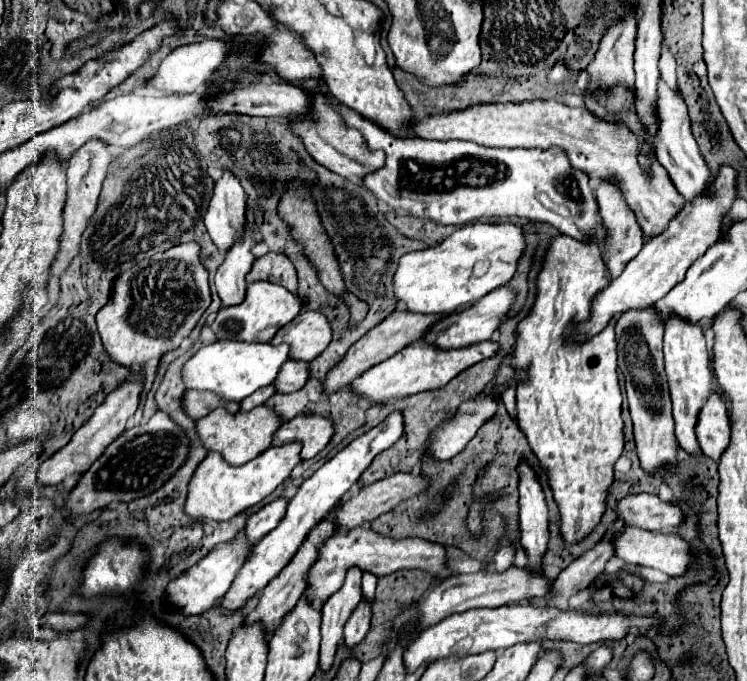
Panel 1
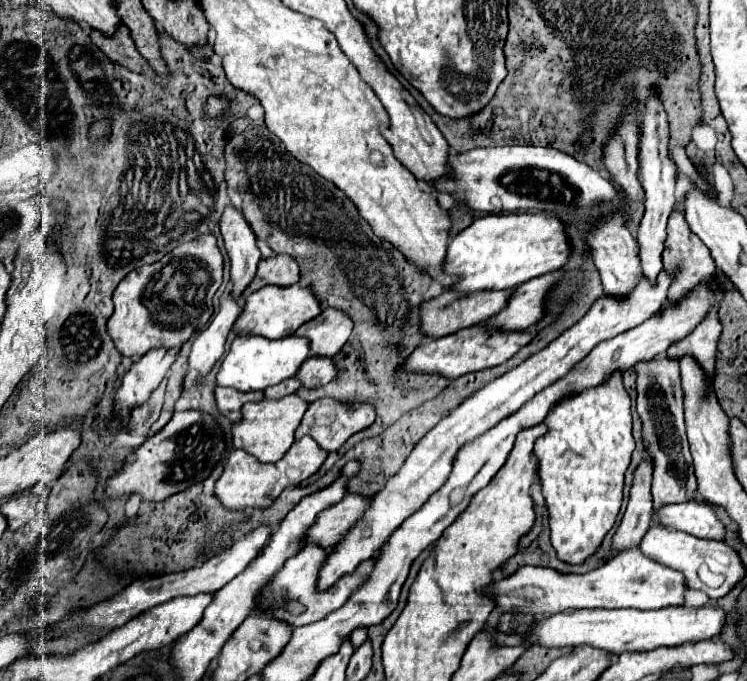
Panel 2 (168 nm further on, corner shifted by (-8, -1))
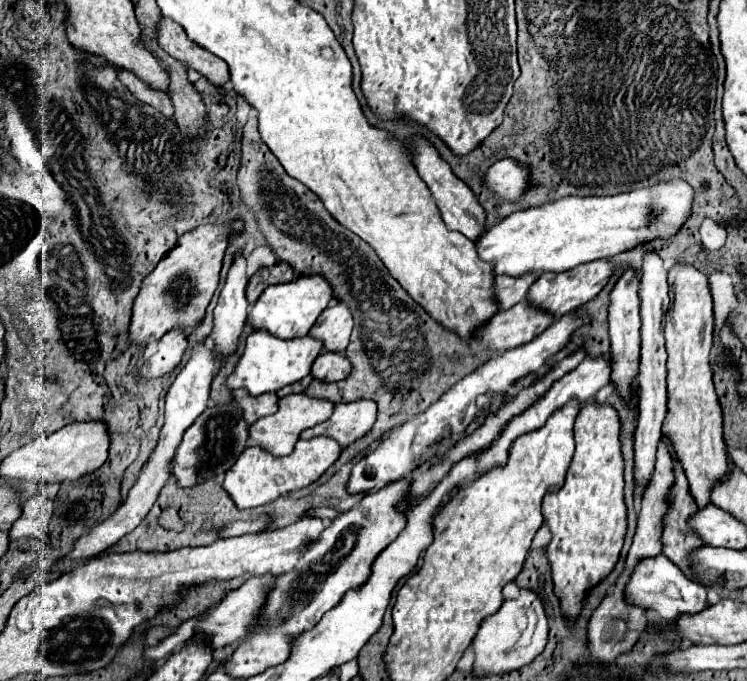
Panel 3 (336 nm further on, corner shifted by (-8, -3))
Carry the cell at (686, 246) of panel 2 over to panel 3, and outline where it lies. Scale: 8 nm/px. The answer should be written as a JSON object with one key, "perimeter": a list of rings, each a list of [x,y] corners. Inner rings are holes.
{"perimeter":[[[676,263],[668,271],[670,309],[666,315],[666,351],[668,351],[668,413],[662,423],[662,435],[670,439],[676,459],[688,479],[688,489],[698,509],[710,505],[710,493],[728,475],[726,443],[722,439],[722,409],[716,399],[712,371],[708,363],[714,331],[712,295],[708,279],[690,265]]]}

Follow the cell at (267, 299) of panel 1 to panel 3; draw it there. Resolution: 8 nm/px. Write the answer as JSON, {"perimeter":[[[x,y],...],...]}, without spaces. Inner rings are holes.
{"perimeter":[[[300,275],[298,279],[282,285],[272,285],[268,287],[256,305],[250,311],[250,323],[254,329],[264,329],[270,331],[272,335],[280,339],[294,339],[294,337],[304,337],[310,327],[316,323],[318,315],[328,307],[332,301],[332,285],[326,281],[322,275]]]}

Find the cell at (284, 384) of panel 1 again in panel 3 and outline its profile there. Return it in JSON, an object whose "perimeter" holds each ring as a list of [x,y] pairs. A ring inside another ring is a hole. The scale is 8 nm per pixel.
{"perimeter":[[[324,351],[316,357],[312,375],[314,375],[314,379],[320,379],[320,381],[342,381],[350,375],[350,369],[352,369],[352,365],[344,353]]]}

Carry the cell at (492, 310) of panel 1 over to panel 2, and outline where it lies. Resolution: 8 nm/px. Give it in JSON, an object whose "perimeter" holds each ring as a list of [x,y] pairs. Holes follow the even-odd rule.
{"perimeter":[[[546,273],[526,281],[524,285],[516,287],[516,293],[508,297],[508,303],[500,313],[488,319],[488,329],[500,331],[524,331],[526,327],[534,325],[544,313],[544,295],[546,291],[560,279],[560,273]]]}

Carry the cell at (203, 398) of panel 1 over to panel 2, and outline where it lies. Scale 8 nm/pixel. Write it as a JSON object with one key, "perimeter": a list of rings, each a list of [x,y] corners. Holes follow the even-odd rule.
{"perimeter":[[[216,387],[214,397],[216,397],[218,411],[224,417],[228,417],[230,421],[240,421],[240,407],[248,401],[260,401],[264,397],[264,393],[240,393],[236,389]]]}

